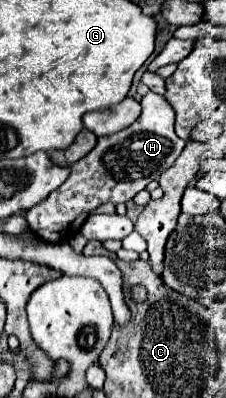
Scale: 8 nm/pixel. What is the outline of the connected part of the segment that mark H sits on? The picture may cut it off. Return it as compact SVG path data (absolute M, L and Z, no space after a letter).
M149 91L141 99L141 107L143 111L135 123L119 133L99 137L93 151L89 151L85 159L73 163L69 179L43 203L31 207L25 213L29 229L39 239L45 239L47 243L61 243L71 239L75 233L79 233L81 225L93 209L107 201L115 205L131 201L135 193L145 189L153 179L159 179L159 175L175 163L185 147L185 141L175 135L173 107L163 95L157 95L153 91Z

